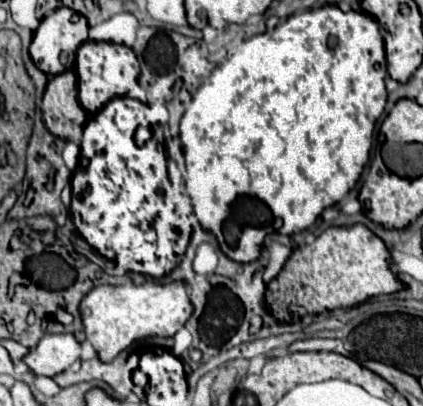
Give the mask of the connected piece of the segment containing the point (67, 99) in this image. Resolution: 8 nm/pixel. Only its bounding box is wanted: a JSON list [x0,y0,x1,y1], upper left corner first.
[42,70,86,142]

